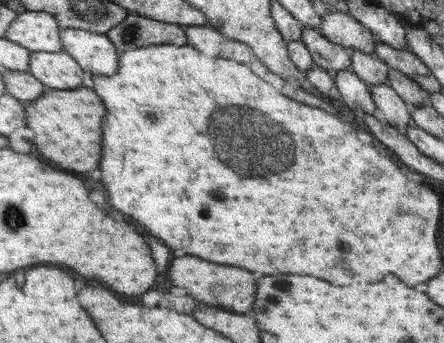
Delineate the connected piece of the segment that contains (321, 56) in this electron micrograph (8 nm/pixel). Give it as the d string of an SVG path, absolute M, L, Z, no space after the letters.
M304 26L301 41L309 48L313 61L322 67L332 78L340 70L350 70L352 67L352 54L350 50L337 43L330 42L320 30Z

